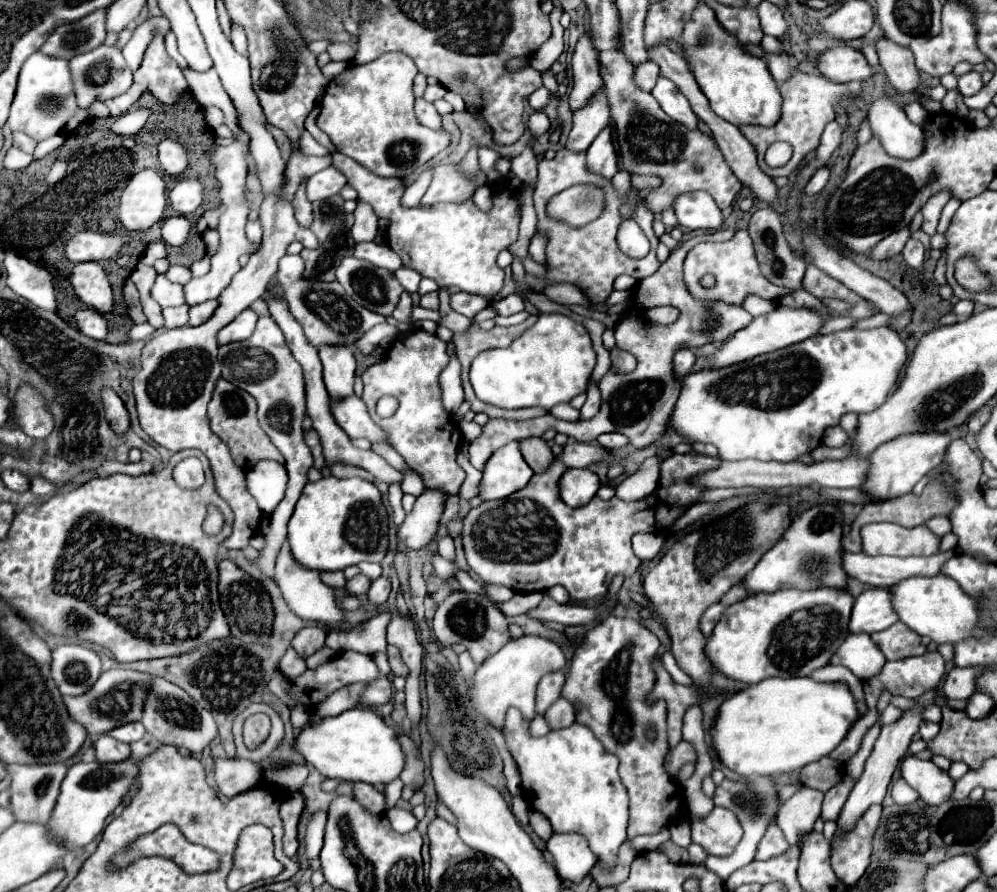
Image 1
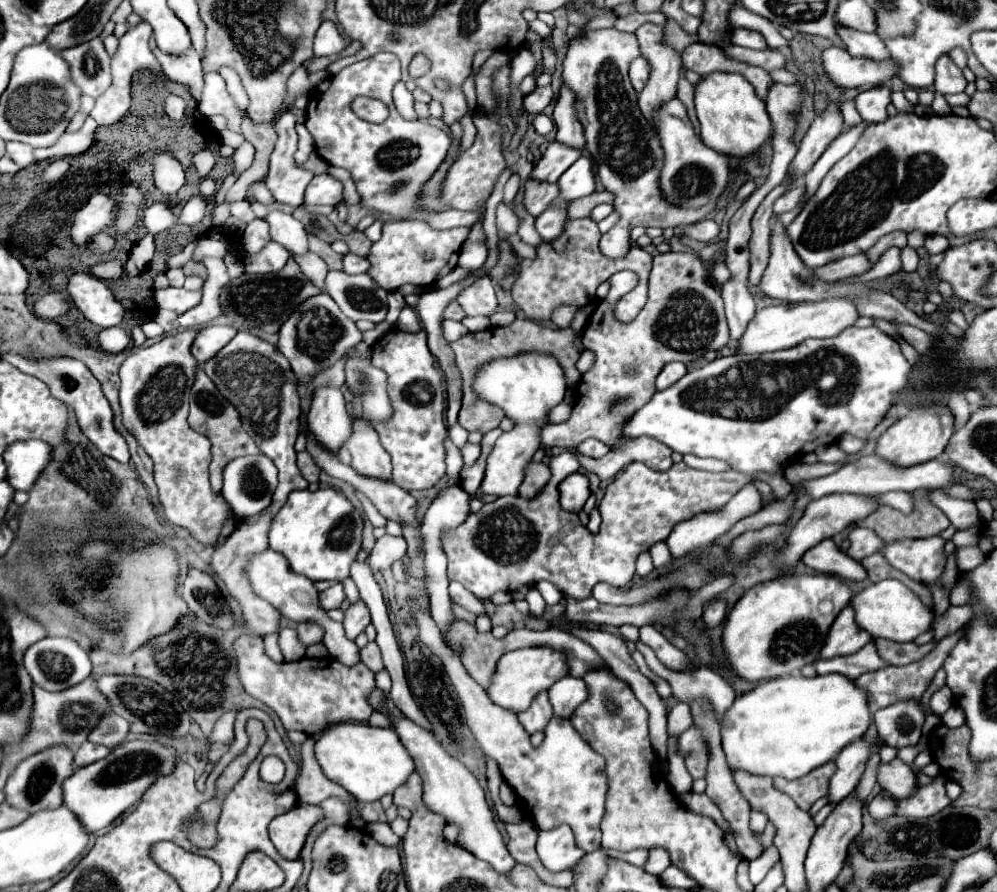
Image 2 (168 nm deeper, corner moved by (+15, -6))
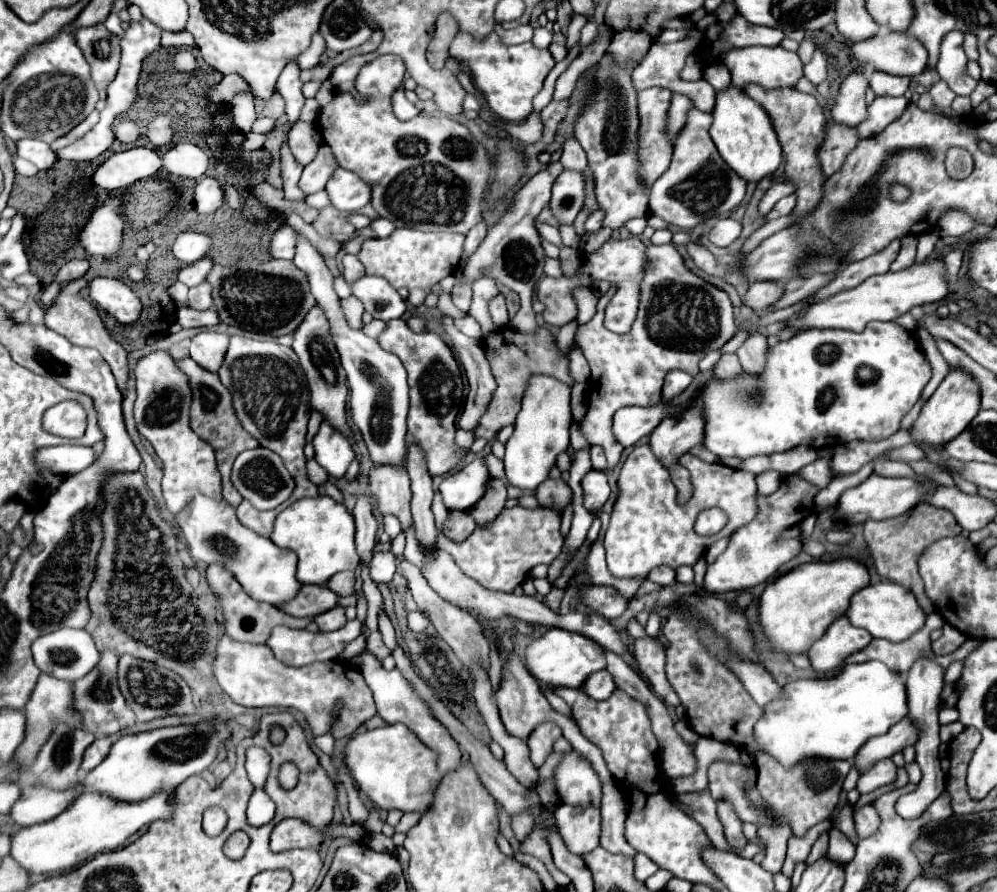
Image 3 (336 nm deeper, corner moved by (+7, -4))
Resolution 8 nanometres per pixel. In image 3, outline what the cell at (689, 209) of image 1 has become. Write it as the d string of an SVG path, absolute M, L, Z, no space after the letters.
M721 219L709 233L709 241L715 247L729 247L741 235L741 223L733 219Z

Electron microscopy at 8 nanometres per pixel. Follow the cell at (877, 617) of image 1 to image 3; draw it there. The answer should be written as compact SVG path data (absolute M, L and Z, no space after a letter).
M839 617L827 627L825 635L817 639L805 655L817 673L827 675L841 669L845 657L867 647L871 639L873 637L869 631L853 627L847 617Z

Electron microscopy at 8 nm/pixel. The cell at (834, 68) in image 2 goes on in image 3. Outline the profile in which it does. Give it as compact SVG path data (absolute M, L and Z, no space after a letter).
M907 33L875 35L855 43L851 53L861 65L871 63L875 69L885 69L885 73L907 77L919 75L929 59L925 45Z

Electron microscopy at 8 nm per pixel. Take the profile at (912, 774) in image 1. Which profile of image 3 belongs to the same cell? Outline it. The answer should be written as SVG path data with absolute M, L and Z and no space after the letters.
M879 759L867 771L861 773L861 777L857 781L857 789L859 789L859 793L871 793L877 787L883 787L883 785L895 781L895 777L897 777L897 767L893 765L893 761Z

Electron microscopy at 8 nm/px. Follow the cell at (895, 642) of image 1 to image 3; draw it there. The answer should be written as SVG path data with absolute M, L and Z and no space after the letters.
M943 625L943 635L931 643L931 649L935 655L949 655L953 653L955 649L959 649L965 641L965 635L961 631L957 631L955 627L951 625Z

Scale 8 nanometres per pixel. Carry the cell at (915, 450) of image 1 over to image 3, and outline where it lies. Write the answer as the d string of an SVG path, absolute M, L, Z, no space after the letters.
M949 369L949 375L941 381L933 397L923 405L917 421L913 423L911 435L915 443L929 443L933 447L939 447L945 441L957 437L957 433L961 433L969 425L969 421L979 413L979 409L981 409L981 391L975 377L965 373L965 369Z

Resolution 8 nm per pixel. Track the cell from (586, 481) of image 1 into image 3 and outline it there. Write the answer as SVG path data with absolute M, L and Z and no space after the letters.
M591 469L585 475L581 485L583 485L583 491L585 491L585 507L591 513L597 513L605 505L609 495L611 495L611 487L607 483L607 475L603 471Z

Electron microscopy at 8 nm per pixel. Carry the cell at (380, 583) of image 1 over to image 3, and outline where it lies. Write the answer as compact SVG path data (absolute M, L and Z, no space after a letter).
M355 619L355 621L349 621L345 627L337 629L337 631L329 631L329 633L311 633L307 629L291 629L291 627L275 627L267 639L267 645L269 649L273 651L273 655L283 661L285 665L289 667L303 667L303 665L309 665L309 663L315 663L315 661L327 661L327 659L335 659L349 641L353 641L361 631L361 621Z

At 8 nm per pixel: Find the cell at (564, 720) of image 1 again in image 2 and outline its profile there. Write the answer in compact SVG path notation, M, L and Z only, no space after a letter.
M563 677L549 689L549 703L553 707L553 715L561 719L569 719L579 703L587 697L587 687L583 679Z

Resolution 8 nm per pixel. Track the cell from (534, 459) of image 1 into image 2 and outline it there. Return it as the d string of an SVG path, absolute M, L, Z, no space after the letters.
M529 461L525 467L525 479L519 487L519 495L531 499L533 495L537 495L537 491L541 491L541 487L545 487L547 481L549 481L549 467L545 463Z

